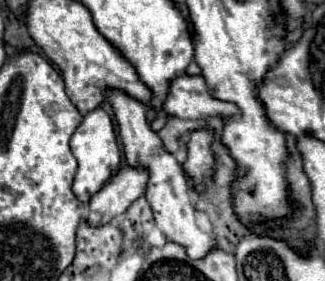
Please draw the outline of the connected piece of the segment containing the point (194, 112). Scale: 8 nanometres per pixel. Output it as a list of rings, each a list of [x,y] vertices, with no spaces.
[[[176,76],[170,82],[170,90],[162,102],[162,114],[176,116],[182,120],[202,120],[212,116],[240,116],[240,108],[232,102],[214,98],[208,92],[204,76]]]

